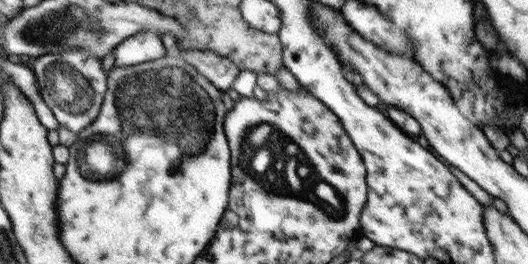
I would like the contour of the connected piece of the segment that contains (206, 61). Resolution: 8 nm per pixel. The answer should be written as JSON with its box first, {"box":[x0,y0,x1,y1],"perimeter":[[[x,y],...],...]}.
{"box":[178,49,240,93],"perimeter":[[[178,49],[179,57],[185,59],[200,75],[203,75],[214,87],[224,93],[232,89],[234,80],[240,73],[232,60],[213,51]]]}

